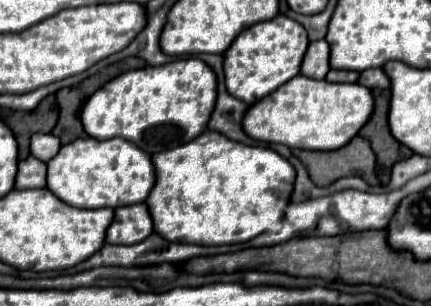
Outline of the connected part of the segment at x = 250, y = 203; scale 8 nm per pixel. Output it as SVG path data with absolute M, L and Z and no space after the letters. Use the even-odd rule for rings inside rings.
M206 130L188 144L152 156L156 184L146 198L154 230L170 242L200 246L244 244L278 226L290 204L296 170L278 152L246 146Z

